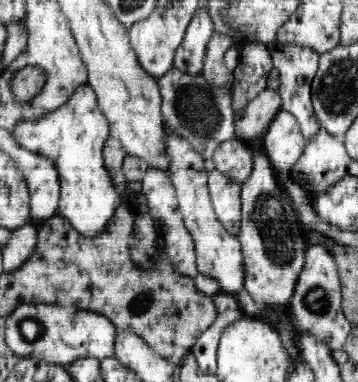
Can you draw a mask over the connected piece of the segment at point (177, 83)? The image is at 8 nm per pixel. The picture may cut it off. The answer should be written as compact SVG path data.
M173 67L161 78L156 78L162 99L163 119L174 137L188 141L204 158L212 158L222 142L235 138L235 114L232 109L232 88L212 87L200 83L196 76Z

